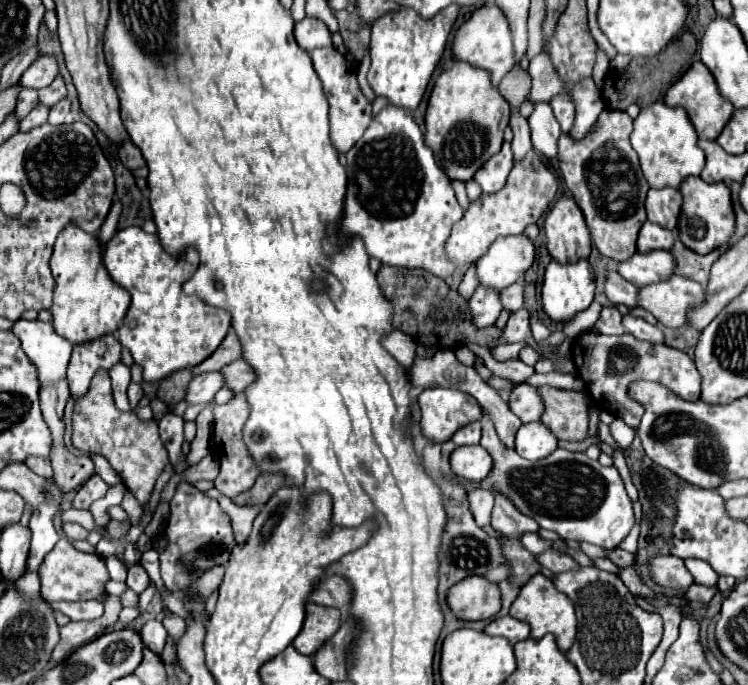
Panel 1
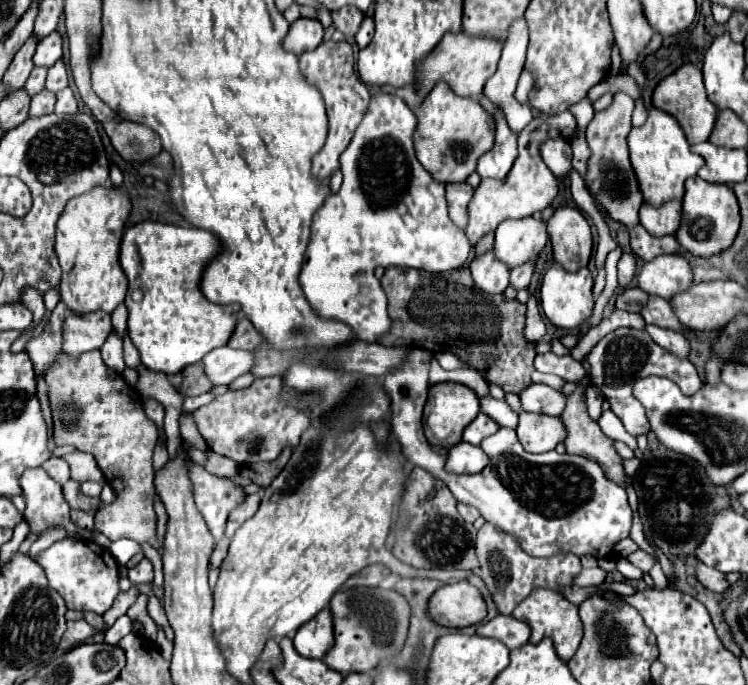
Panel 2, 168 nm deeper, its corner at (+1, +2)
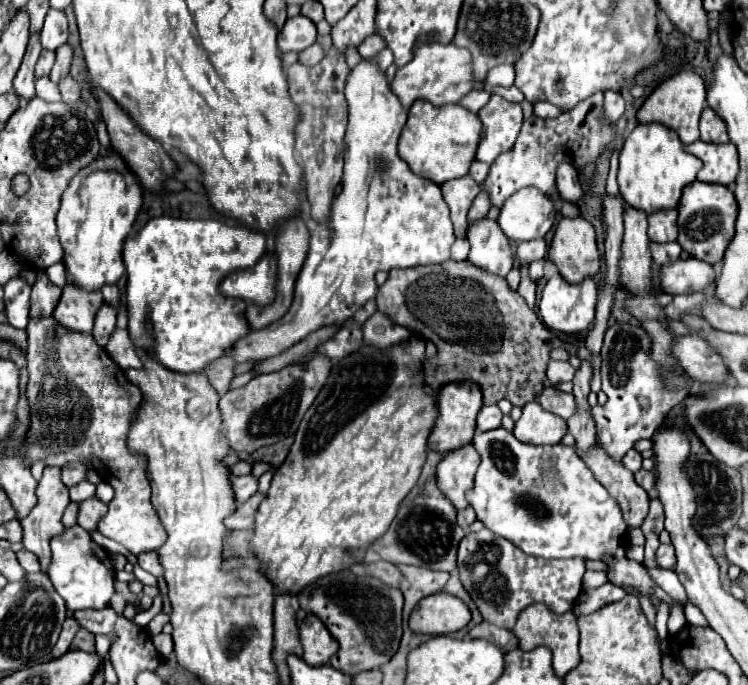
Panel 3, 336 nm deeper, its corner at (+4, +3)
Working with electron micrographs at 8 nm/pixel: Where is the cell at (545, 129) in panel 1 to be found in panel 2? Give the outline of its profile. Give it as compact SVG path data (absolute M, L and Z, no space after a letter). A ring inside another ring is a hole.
M549 137L547 141L543 141L541 157L557 177L565 177L571 169L571 145L561 137Z

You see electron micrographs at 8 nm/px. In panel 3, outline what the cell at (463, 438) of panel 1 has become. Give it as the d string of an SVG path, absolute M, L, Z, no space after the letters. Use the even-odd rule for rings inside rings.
M482 406L480 414L478 414L478 430L486 432L486 430L494 430L502 424L502 412L498 406Z

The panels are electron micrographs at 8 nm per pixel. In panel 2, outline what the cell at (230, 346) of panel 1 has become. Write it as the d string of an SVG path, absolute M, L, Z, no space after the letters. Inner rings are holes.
M241 317L237 327L235 327L235 333L231 335L227 347L231 349L243 349L243 351L255 351L259 345L263 343L261 335L255 331L255 327L245 319Z

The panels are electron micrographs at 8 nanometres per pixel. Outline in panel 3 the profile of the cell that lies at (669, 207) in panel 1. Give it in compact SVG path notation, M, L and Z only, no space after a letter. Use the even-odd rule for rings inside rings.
M658 210L648 216L648 236L652 242L676 242L678 226L676 226L678 212L676 210Z

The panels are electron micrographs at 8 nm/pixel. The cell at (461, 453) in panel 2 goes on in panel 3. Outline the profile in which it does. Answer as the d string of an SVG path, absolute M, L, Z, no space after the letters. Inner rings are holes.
M472 444L448 452L438 464L436 482L444 496L454 504L456 510L468 508L466 490L474 486L474 474L480 464L480 456Z

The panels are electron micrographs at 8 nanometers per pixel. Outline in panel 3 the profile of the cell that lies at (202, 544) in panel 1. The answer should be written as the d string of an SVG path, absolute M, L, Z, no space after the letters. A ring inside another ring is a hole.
M248 474L248 476L234 476L232 486L236 490L236 500L238 504L244 504L256 490L258 490L258 478Z

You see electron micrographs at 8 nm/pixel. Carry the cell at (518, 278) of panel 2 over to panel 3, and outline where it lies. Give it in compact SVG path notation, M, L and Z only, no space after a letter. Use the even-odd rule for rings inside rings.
M536 238L536 240L528 240L528 242L520 242L518 244L518 258L520 262L534 262L546 256L546 240L544 238Z

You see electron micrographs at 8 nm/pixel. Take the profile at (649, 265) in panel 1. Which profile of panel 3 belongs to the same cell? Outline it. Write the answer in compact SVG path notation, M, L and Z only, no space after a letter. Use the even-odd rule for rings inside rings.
M696 258L666 264L660 270L660 286L666 294L672 294L672 296L702 292L714 280L716 280L714 268Z

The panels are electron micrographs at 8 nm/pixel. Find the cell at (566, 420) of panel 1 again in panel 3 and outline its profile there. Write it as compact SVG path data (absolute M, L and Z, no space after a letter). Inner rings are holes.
M594 446L594 450L590 452L576 452L592 470L596 480L600 480L600 484L604 484L604 488L608 488L608 492L616 496L628 528L640 528L648 516L648 494L636 484L634 474L626 470L622 462L614 462L598 446Z

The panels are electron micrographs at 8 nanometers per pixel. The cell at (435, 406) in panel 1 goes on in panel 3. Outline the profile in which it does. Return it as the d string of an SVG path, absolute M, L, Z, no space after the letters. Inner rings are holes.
M462 380L462 382L450 382L446 386L442 386L436 394L438 398L438 410L440 416L432 428L432 434L428 438L428 448L436 450L436 452L450 452L456 448L462 448L464 444L472 442L474 438L474 430L476 430L476 416L482 408L482 390L476 382L472 380Z

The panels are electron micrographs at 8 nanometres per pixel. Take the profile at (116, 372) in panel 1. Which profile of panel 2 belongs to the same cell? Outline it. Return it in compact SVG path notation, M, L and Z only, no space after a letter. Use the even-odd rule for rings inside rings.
M111 333L107 343L101 347L101 357L105 361L105 365L115 371L115 373L123 373L125 369L125 361L123 361L123 341L117 333Z

